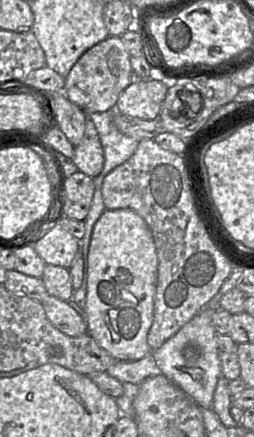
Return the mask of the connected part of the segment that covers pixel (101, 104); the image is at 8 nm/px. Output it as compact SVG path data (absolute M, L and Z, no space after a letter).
M107 37L88 49L74 64L65 78L63 93L85 113L114 110L121 93L138 79L134 77L130 58L121 37Z

